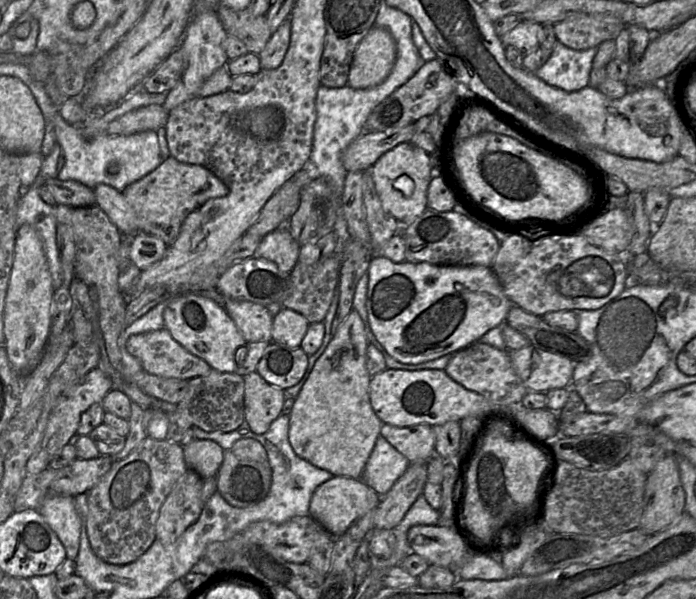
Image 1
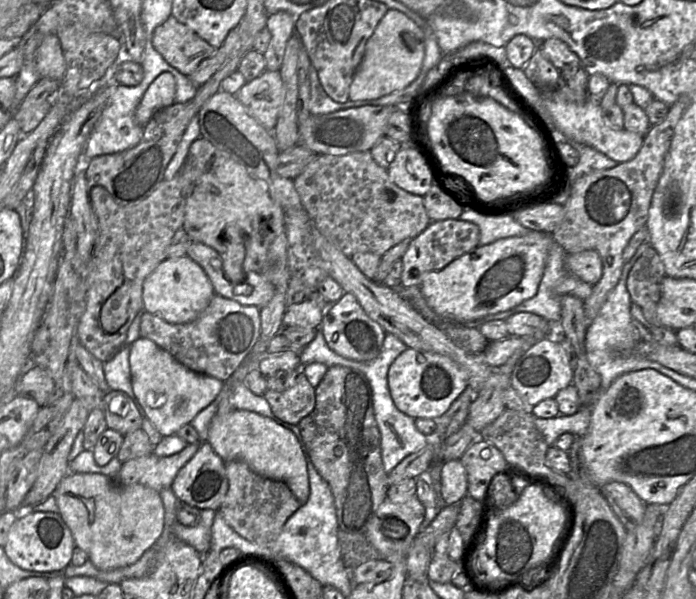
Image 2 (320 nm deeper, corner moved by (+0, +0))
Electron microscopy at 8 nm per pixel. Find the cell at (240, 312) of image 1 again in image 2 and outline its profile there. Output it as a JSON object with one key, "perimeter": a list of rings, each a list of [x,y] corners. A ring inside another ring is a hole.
{"perimeter":[[[215,294],[192,322],[173,324],[144,311],[139,333],[154,341],[190,370],[226,381],[250,353],[260,335],[260,310]]]}

